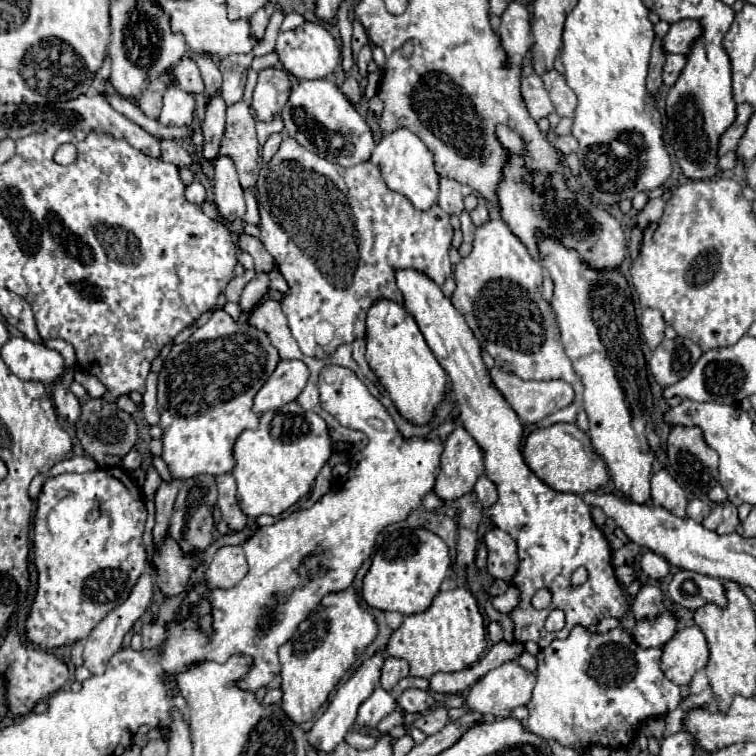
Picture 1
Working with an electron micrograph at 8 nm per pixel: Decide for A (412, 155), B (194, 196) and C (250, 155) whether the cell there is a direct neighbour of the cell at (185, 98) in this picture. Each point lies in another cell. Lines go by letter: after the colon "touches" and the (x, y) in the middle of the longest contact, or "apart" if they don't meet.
A: apart
B: apart
C: apart

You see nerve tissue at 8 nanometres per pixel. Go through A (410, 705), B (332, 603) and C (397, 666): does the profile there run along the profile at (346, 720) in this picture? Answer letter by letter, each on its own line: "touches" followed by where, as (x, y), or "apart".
A: apart
B: touches (331, 696)
C: touches (380, 670)

